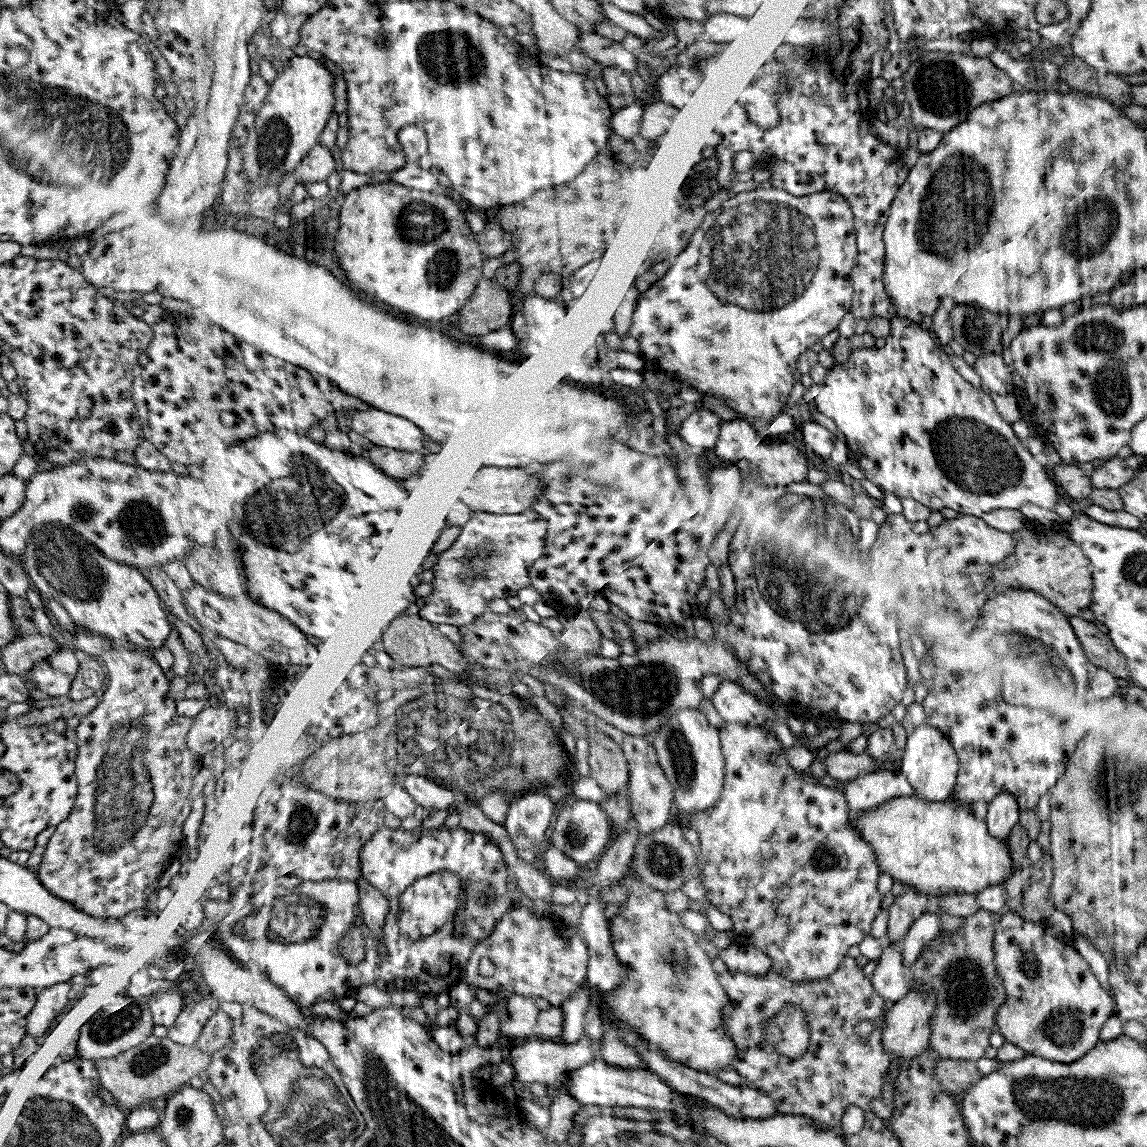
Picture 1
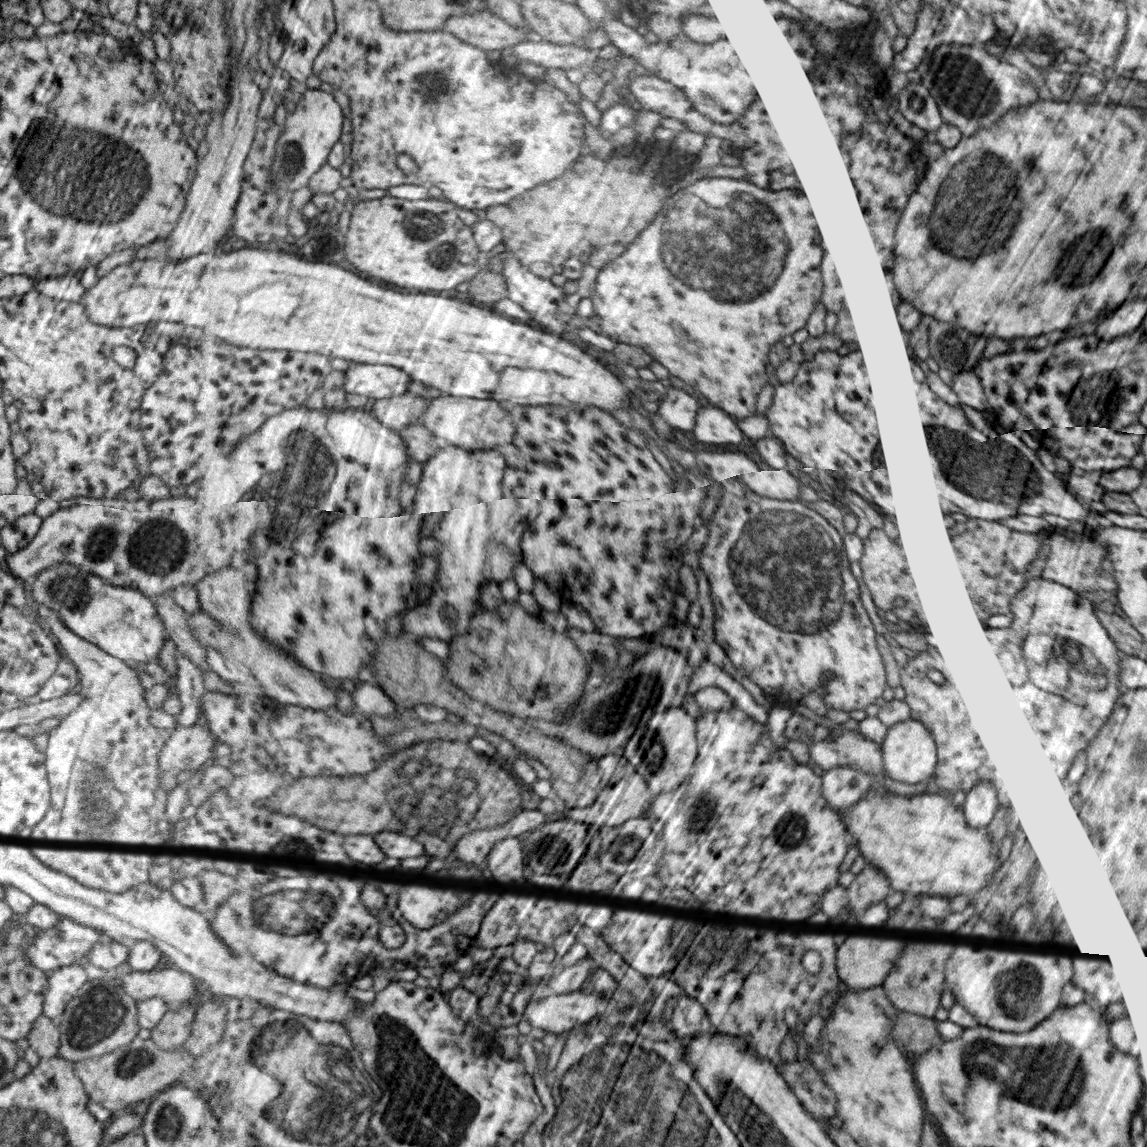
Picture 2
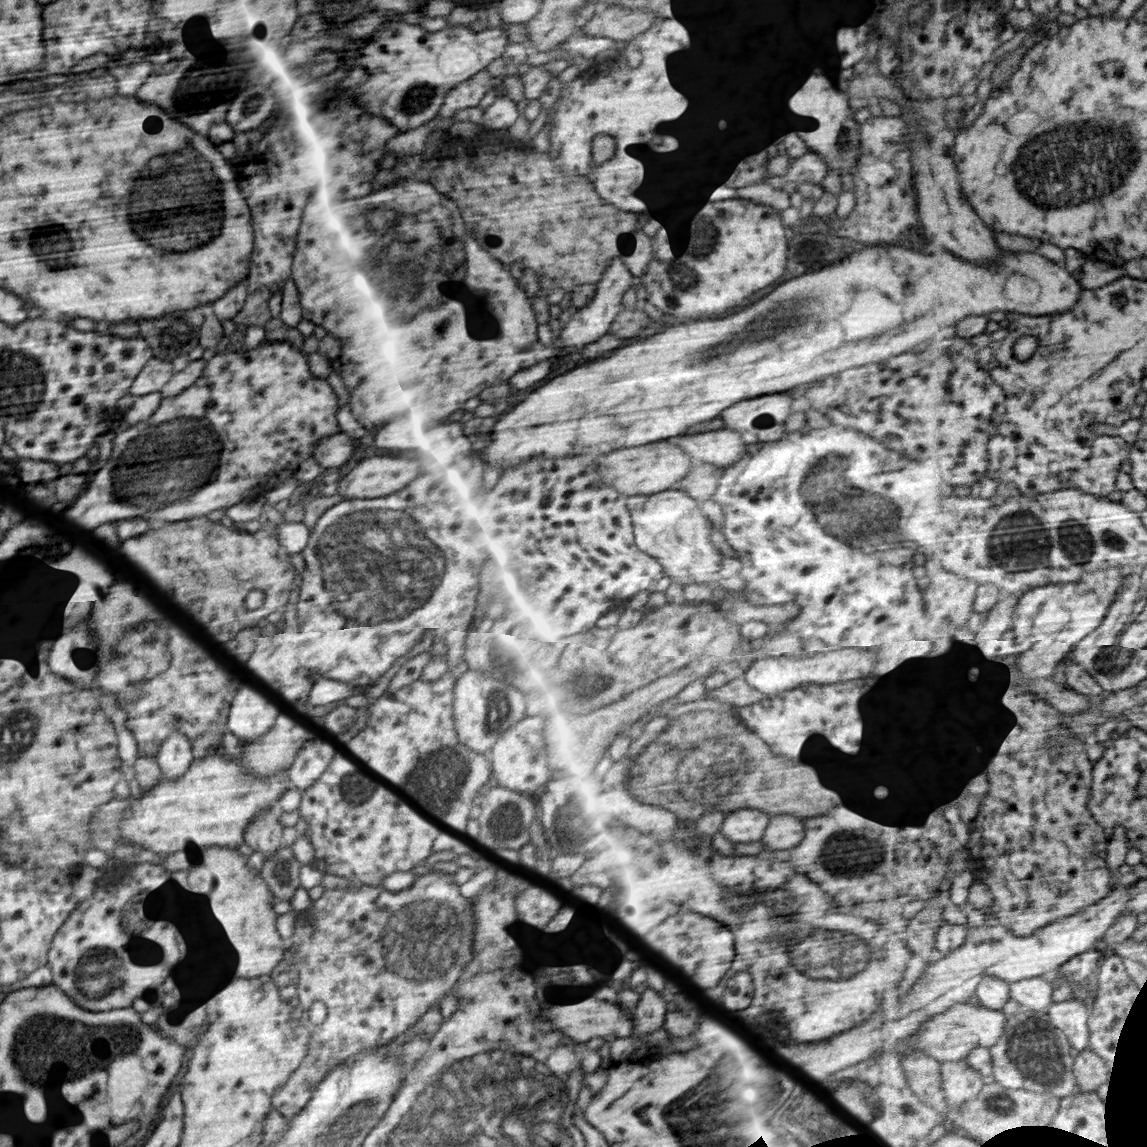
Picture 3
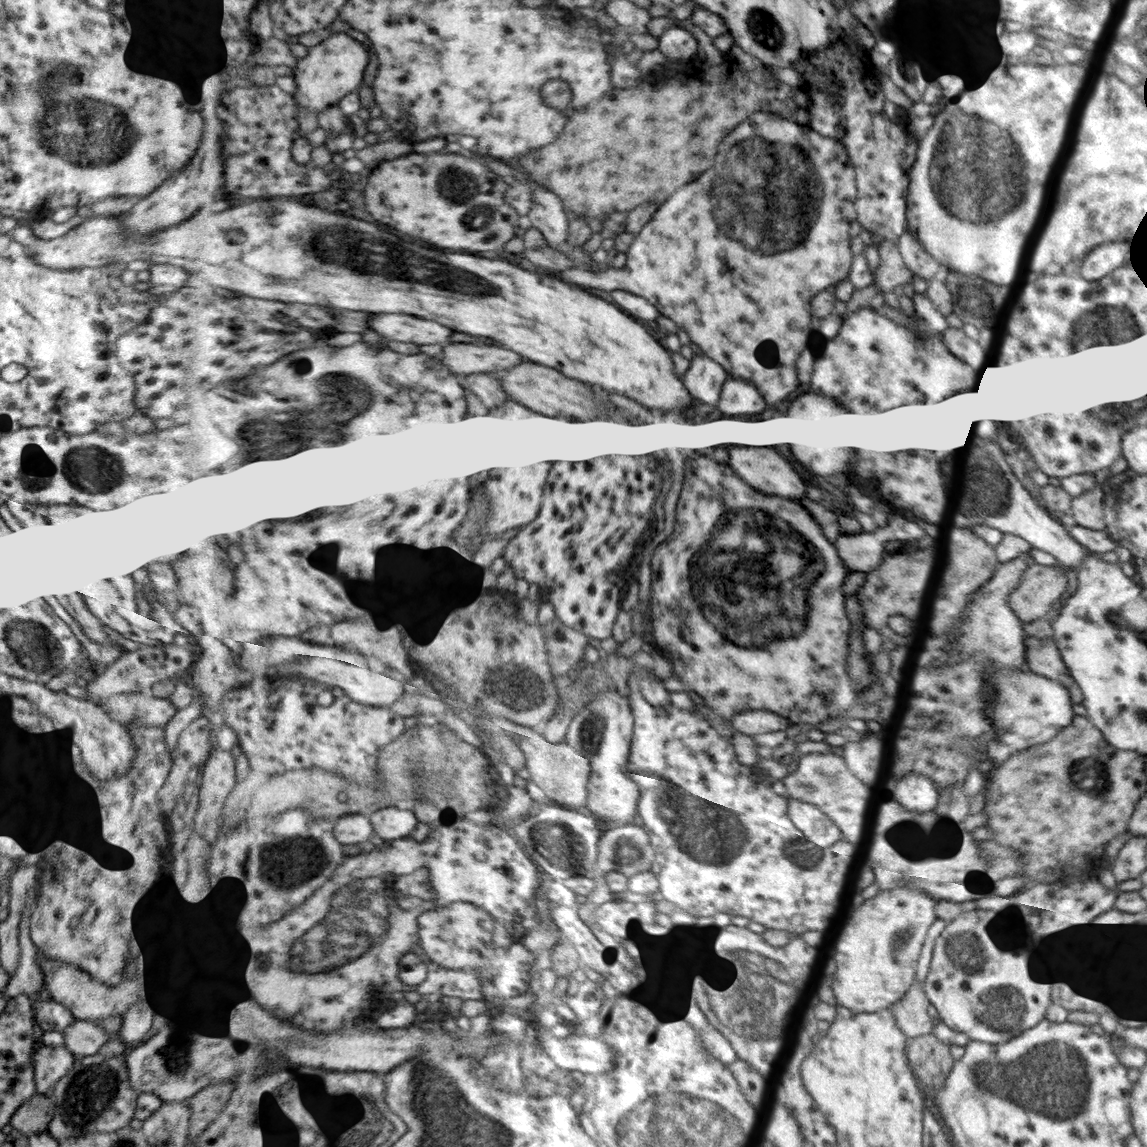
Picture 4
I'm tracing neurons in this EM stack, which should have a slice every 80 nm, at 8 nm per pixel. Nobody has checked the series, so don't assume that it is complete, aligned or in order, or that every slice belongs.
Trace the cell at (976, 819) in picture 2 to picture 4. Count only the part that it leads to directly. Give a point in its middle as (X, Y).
(914, 792)

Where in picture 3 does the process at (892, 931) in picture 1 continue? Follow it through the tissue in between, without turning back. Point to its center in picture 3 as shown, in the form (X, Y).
(262, 834)

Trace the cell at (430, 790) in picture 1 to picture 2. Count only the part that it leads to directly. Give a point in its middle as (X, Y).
(401, 847)

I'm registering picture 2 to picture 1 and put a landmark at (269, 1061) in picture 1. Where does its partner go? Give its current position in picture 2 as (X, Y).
(273, 1048)

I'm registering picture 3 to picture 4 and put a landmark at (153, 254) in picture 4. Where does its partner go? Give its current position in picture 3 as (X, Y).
(982, 301)

